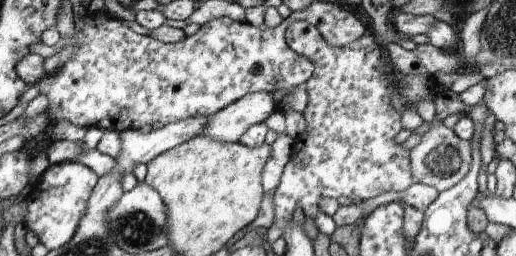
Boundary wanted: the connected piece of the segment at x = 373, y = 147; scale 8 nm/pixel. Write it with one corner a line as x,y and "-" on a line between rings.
296,21
287,30
287,43
296,53
310,57
315,62
314,75
307,81
306,91
309,102
302,115
306,121
306,135
304,139
296,139
294,153
291,153
289,161
283,169
280,183
274,191
274,218
272,226
284,229
286,223
293,219
294,211
300,207
306,218
314,221
315,227
320,233
332,235
337,225
333,216
326,215
324,209
320,209
322,199
346,197
348,199
360,199
361,201
382,195
388,191
406,191
415,183
412,177
410,150
396,145
394,137
400,133
400,113
390,105
394,87
394,77
388,77
386,61
382,57
380,47
376,41
372,41
370,35
363,35
344,46
331,46
324,41
319,29
310,25
308,21

